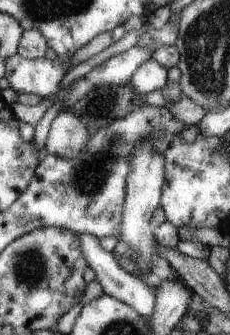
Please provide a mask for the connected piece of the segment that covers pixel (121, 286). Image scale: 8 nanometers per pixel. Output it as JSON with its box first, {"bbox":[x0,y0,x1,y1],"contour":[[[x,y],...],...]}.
{"bbox":[76,234,157,318],"contour":[[[76,234],[79,239],[79,248],[83,253],[87,265],[95,271],[95,279],[100,283],[104,294],[111,295],[114,299],[127,303],[133,307],[140,315],[149,318],[155,310],[157,302],[157,289],[153,284],[147,284],[137,276],[132,275],[120,264],[112,252],[107,252],[99,245],[99,239],[90,234]]]}

